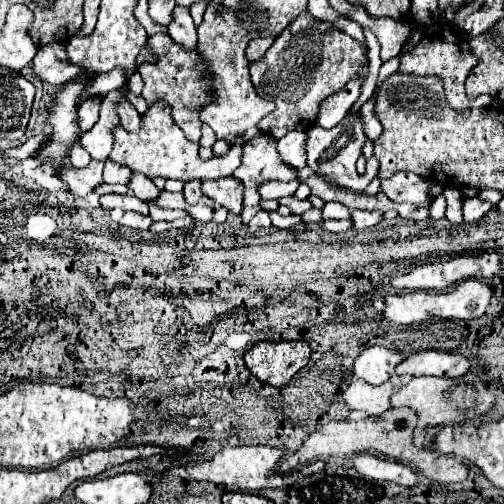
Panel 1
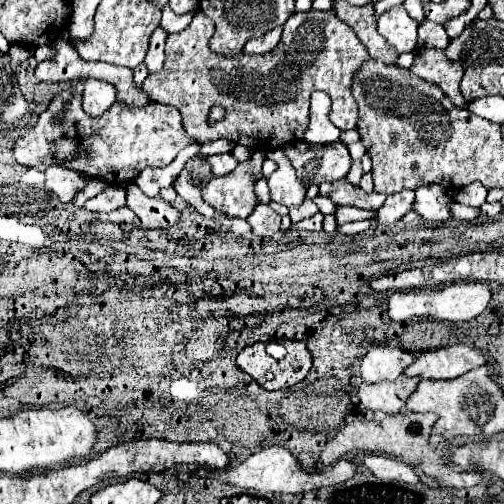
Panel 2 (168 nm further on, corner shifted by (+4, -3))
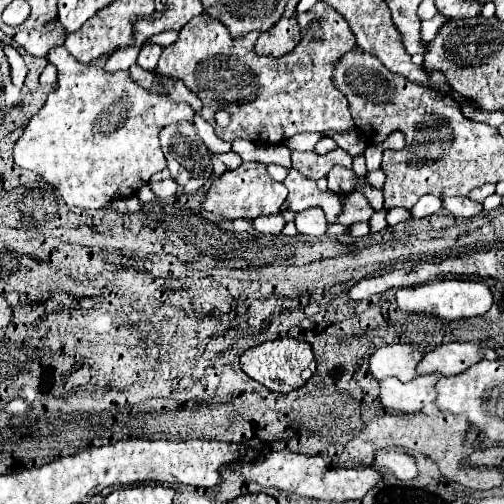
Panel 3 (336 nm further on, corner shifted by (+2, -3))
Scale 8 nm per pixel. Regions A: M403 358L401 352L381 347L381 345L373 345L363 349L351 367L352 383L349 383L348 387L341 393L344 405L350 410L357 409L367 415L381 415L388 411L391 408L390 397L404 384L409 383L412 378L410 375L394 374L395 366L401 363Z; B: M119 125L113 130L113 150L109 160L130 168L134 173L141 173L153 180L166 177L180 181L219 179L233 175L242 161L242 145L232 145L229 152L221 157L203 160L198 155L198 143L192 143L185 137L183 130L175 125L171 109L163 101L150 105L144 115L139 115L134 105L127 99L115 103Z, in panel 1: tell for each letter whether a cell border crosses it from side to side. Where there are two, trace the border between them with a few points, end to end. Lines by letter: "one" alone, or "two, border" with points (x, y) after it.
A: two, border (393, 375), (380, 384), (375, 385), (361, 379), (353, 379)
B: two, border (142, 116), (139, 128), (134, 132), (118, 126)

